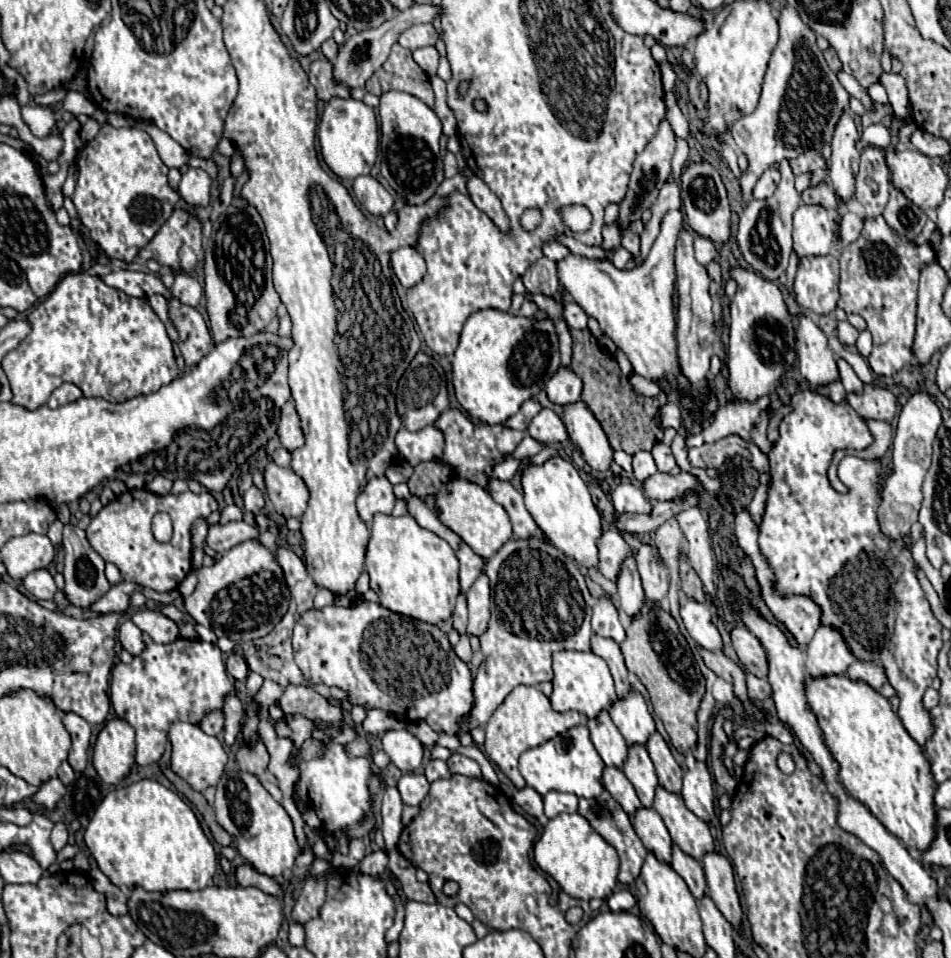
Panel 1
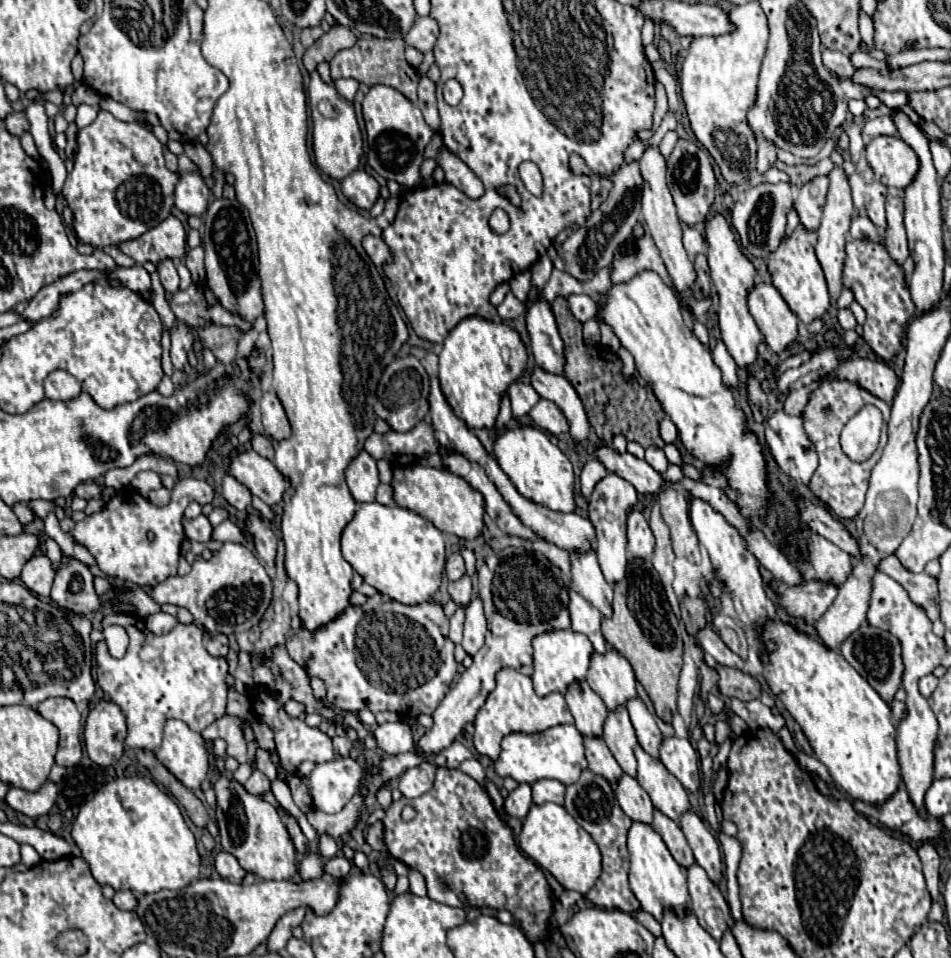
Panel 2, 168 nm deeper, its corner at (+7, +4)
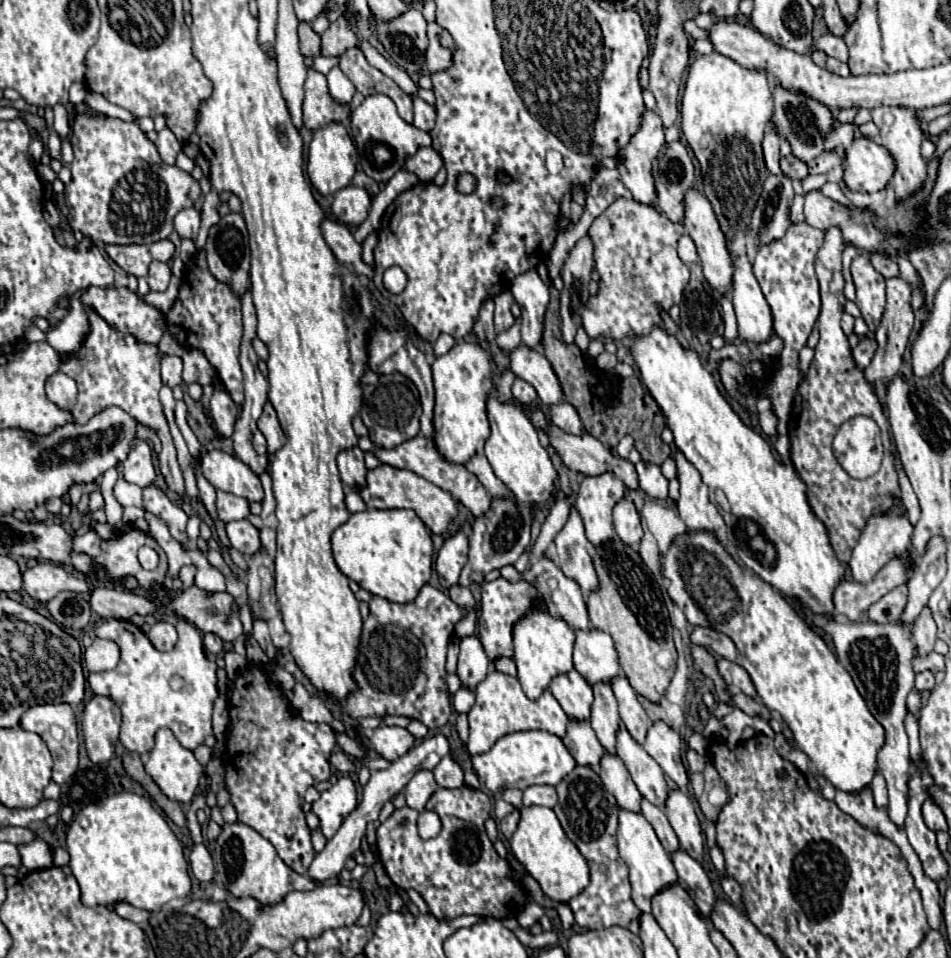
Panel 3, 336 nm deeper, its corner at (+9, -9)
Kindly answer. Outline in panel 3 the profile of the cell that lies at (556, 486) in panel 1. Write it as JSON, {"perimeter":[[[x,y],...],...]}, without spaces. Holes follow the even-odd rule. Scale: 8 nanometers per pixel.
{"perimeter":[[[488,396],[486,412],[490,422],[490,438],[486,442],[486,458],[494,474],[512,490],[520,502],[534,502],[538,506],[548,506],[556,490],[556,468],[552,466],[548,452],[538,440],[538,432],[532,422],[514,404],[500,402],[496,396]]]}

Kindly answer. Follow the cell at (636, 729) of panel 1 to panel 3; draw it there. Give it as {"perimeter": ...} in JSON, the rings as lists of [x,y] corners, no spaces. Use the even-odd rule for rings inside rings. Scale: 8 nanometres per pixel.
{"perimeter":[[[590,626],[590,630],[574,630],[574,668],[590,682],[610,682],[620,674],[618,654],[610,634]]]}

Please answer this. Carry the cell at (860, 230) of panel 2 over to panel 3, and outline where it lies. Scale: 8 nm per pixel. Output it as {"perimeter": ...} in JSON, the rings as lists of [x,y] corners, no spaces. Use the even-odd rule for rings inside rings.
{"perimeter":[[[874,254],[874,258],[870,258],[872,266],[888,280],[888,278],[894,278],[894,276],[900,276],[900,270],[898,270],[898,264],[890,258],[882,258],[882,254]]]}

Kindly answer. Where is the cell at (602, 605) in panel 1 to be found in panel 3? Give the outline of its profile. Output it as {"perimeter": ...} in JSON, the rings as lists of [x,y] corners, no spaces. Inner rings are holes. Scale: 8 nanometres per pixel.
{"perimeter":[[[572,506],[570,516],[562,530],[554,538],[556,564],[564,570],[568,578],[574,578],[584,594],[598,588],[598,578],[588,554],[588,538],[584,534],[584,524],[578,510]]]}

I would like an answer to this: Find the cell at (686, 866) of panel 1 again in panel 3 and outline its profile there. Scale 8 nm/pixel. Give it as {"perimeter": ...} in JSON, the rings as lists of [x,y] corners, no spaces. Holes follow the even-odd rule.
{"perimeter":[[[642,798],[642,814],[646,816],[646,820],[648,820],[648,822],[652,824],[652,828],[656,830],[662,846],[664,846],[668,852],[678,850],[680,842],[678,842],[678,838],[676,838],[676,834],[674,834],[674,830],[672,830],[672,826],[670,826],[666,814],[664,814],[658,806],[654,806],[652,802],[648,802],[646,798]]]}

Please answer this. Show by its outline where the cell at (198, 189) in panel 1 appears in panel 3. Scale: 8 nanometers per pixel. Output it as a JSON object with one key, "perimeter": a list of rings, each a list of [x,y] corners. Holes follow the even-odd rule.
{"perimeter":[[[196,208],[180,210],[174,218],[174,226],[176,226],[176,232],[180,238],[196,240],[198,228],[200,228],[200,212]]]}

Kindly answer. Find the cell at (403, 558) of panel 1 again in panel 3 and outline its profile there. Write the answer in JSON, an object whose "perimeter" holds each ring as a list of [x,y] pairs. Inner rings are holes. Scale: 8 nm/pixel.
{"perimeter":[[[392,508],[392,510],[364,510],[350,514],[350,518],[338,526],[332,534],[332,552],[338,568],[354,580],[360,588],[366,588],[370,594],[388,598],[390,602],[412,602],[418,596],[418,590],[430,580],[432,574],[432,540],[424,522],[414,514],[414,510]]]}

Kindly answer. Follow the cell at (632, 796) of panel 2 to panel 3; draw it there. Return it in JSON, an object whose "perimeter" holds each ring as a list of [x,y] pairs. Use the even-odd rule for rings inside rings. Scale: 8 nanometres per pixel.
{"perimeter":[[[604,752],[604,756],[600,758],[600,778],[602,778],[606,790],[610,790],[610,794],[614,794],[620,808],[640,812],[642,796],[640,796],[638,788],[634,786],[624,762],[616,754]]]}

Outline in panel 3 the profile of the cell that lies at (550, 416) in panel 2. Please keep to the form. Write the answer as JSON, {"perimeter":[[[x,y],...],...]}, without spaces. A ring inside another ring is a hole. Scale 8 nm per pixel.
{"perimeter":[[[562,402],[562,404],[552,406],[552,408],[550,408],[550,420],[552,420],[558,428],[562,428],[562,430],[566,430],[566,432],[570,432],[570,434],[580,434],[580,432],[582,432],[580,416],[578,416],[578,412],[574,414],[574,406],[570,406],[568,402]]]}

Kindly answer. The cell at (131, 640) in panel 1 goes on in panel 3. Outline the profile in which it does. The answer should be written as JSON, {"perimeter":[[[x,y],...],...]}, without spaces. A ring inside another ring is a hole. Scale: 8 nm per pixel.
{"perimeter":[[[94,638],[92,646],[84,650],[84,662],[90,672],[112,670],[118,664],[118,646],[114,646],[110,640]]]}

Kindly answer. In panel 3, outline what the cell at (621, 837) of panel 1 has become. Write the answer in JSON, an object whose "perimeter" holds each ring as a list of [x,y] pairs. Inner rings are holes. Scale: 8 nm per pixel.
{"perimeter":[[[576,766],[568,776],[564,776],[558,782],[556,792],[558,804],[554,806],[554,812],[566,836],[576,844],[576,848],[590,866],[590,884],[578,896],[568,900],[576,924],[586,930],[600,930],[610,926],[626,928],[632,920],[640,916],[640,910],[630,898],[628,868],[618,856],[616,848],[616,828],[618,828],[616,798],[602,786],[602,780],[590,766]]]}

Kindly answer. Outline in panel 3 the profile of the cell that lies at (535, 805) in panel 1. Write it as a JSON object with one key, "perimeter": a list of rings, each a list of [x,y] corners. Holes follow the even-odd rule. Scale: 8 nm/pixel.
{"perimeter":[[[514,810],[514,812],[512,812],[512,814],[508,814],[506,818],[502,818],[502,820],[500,820],[500,824],[498,824],[500,832],[502,832],[508,840],[512,838],[512,834],[514,834],[516,826],[518,826],[518,810]]]}

